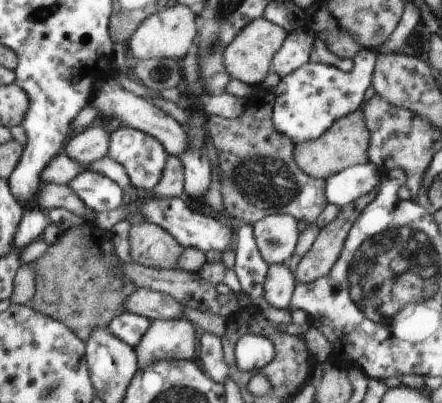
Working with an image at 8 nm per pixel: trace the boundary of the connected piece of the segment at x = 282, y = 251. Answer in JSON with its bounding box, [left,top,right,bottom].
[252,214,301,265]

